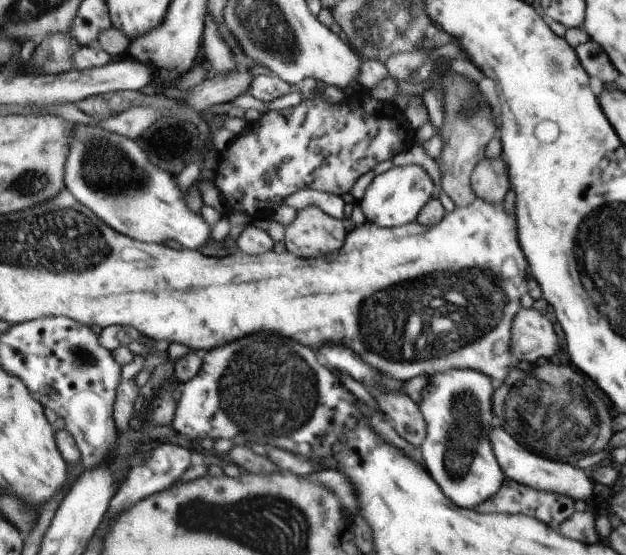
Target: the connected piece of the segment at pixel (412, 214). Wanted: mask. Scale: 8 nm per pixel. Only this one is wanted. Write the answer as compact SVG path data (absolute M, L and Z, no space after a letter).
M408 164L392 166L387 171L375 175L357 205L365 217L365 222L385 228L395 228L417 221L419 213L430 197L432 197L432 181L428 173L422 167Z

